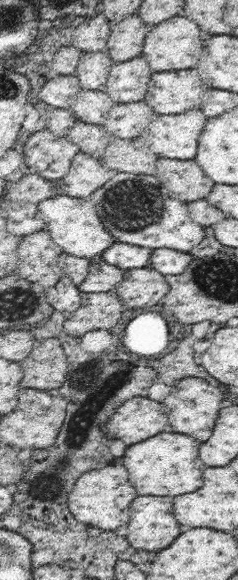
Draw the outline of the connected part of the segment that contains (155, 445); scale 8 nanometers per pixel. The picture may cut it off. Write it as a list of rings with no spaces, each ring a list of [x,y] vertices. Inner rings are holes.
[[[162,432],[144,442],[137,442],[125,450],[122,465],[128,471],[128,482],[135,488],[137,496],[170,496],[188,494],[202,486],[204,464],[198,456],[200,442],[186,434]]]

